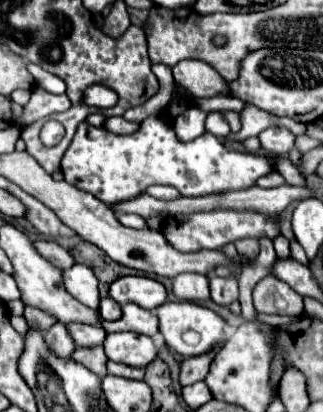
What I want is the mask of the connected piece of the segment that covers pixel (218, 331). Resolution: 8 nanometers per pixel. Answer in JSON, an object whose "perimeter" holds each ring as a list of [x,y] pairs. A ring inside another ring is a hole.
{"perimeter":[[[166,302],[154,310],[160,318],[160,332],[166,340],[166,344],[176,350],[182,358],[198,356],[202,352],[208,352],[214,346],[222,346],[226,342],[224,334],[224,320],[212,312],[206,306],[194,304],[194,302]]]}

